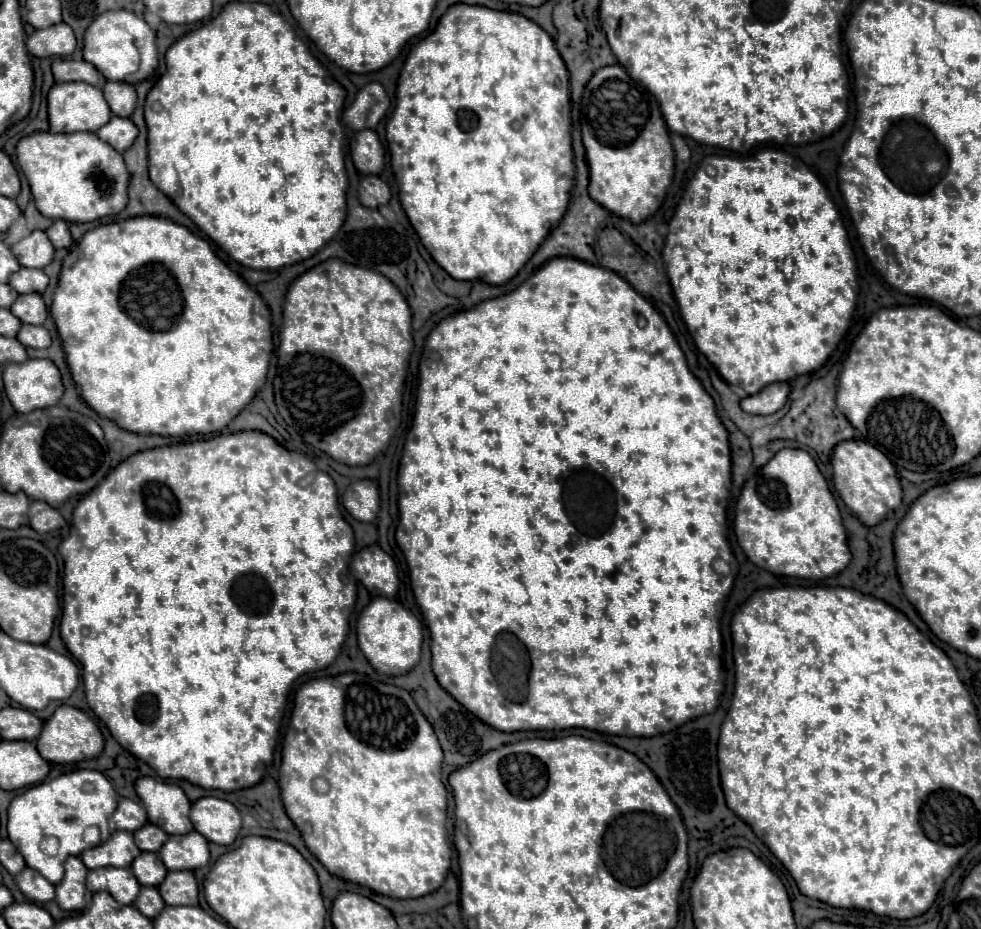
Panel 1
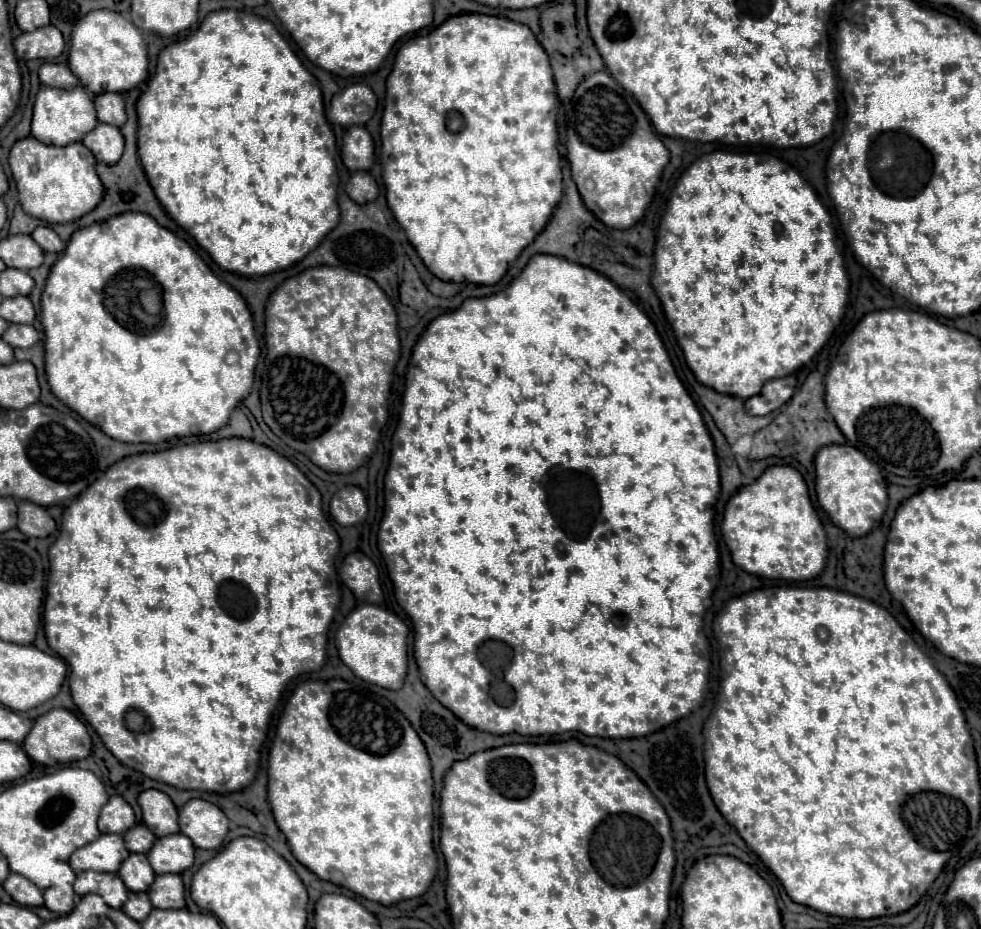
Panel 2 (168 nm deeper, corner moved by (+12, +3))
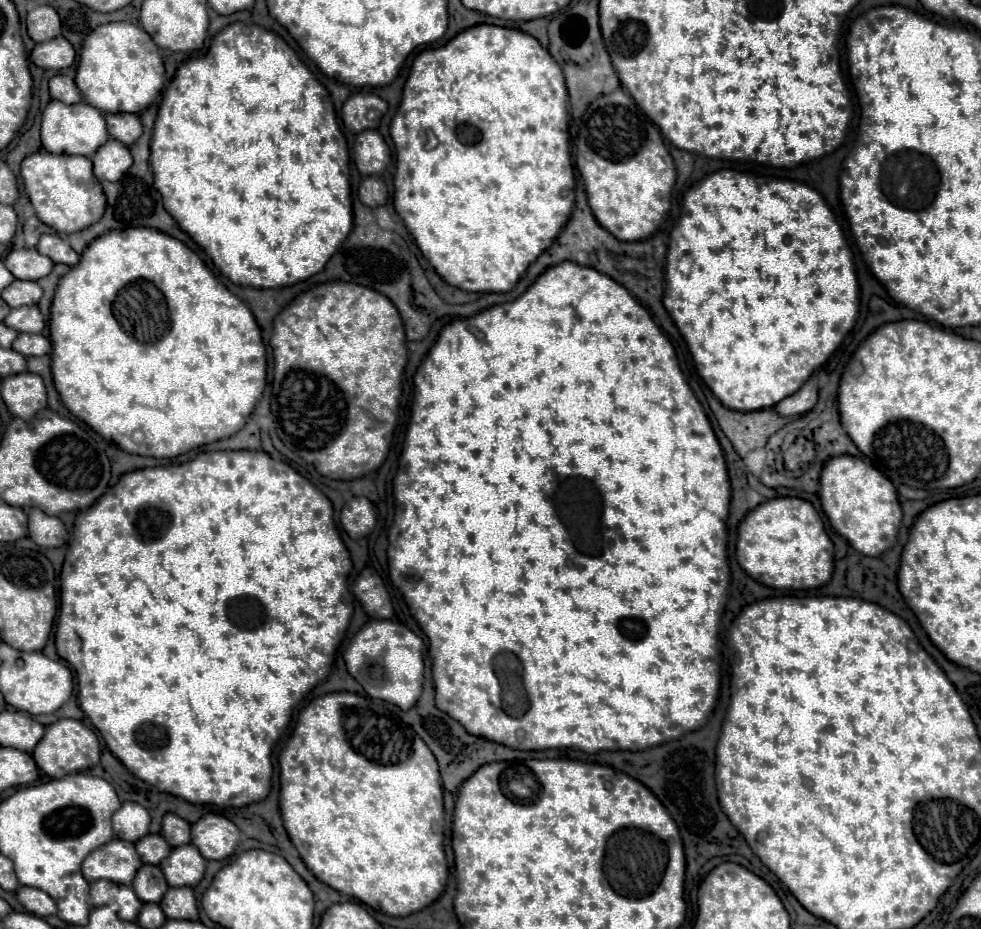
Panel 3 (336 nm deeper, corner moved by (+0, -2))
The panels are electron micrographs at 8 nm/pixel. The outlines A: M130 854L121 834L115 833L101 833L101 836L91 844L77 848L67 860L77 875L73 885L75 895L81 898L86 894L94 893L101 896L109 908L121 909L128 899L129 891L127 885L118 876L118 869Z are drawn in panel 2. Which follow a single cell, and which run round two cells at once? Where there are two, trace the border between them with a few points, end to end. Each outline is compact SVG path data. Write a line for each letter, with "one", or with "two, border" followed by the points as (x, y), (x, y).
A: two, border (117, 873), (87, 869), (76, 874)

